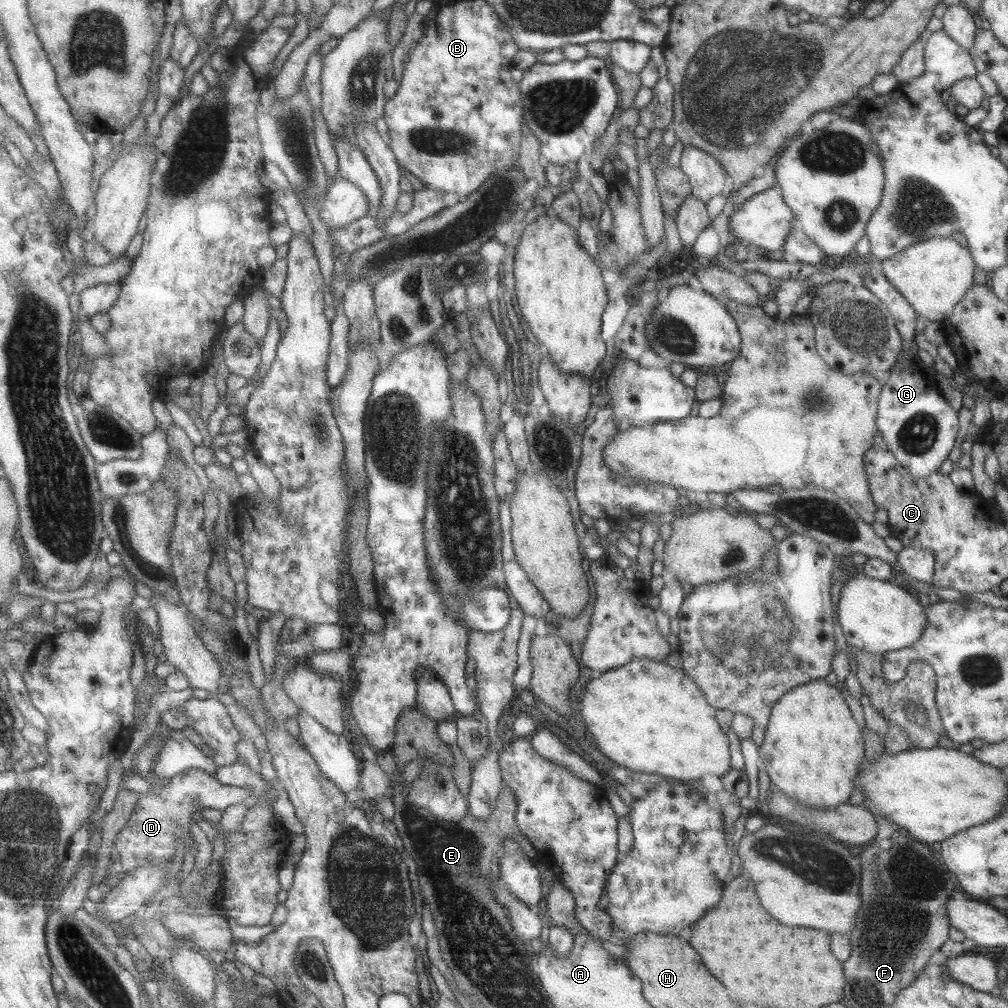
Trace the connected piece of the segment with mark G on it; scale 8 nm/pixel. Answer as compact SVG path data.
M897 361L891 365L889 376L881 384L877 401L876 429L881 434L885 447L913 478L927 478L947 458L957 440L957 412L947 403L932 379L925 372L917 372L913 367L902 367Z

